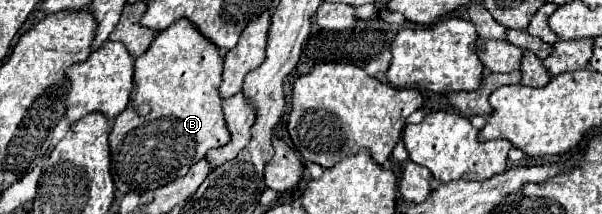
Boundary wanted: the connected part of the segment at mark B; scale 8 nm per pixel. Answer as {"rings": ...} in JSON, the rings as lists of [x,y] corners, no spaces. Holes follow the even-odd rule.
{"rings":[[[181,18],[173,22],[169,28],[161,30],[155,36],[153,44],[149,46],[149,50],[143,56],[135,58],[135,88],[131,94],[131,102],[115,118],[109,136],[111,174],[121,194],[133,190],[161,188],[171,180],[185,176],[189,168],[207,154],[207,150],[219,148],[231,140],[221,108],[221,94],[219,94],[221,80],[223,80],[221,50],[211,40],[207,40],[187,18]],[[141,104],[147,104],[151,112],[141,116],[137,110]]]}

